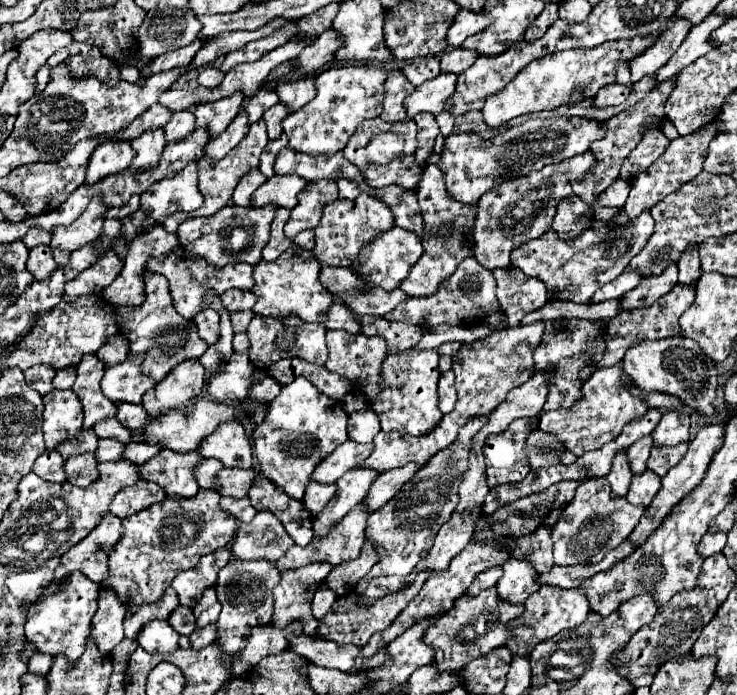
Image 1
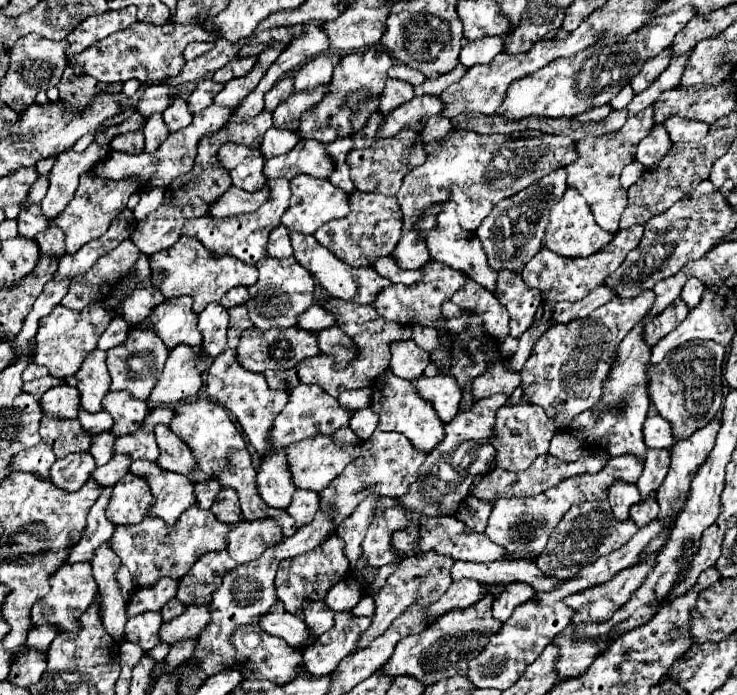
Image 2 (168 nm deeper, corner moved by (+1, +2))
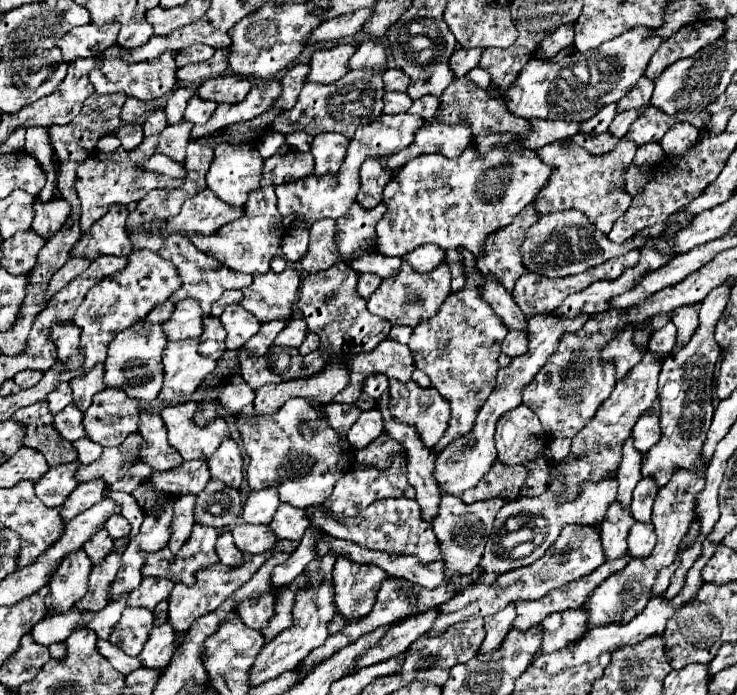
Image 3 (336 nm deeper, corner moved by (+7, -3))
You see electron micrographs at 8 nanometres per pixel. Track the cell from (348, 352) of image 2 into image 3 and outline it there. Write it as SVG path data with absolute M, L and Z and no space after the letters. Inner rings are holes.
M307 333L303 345L299 347L299 353L301 355L309 355L309 353L317 351L317 347L319 347L319 335L317 333Z

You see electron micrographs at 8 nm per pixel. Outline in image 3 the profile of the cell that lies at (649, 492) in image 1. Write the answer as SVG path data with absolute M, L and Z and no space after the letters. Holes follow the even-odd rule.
M635 523L629 531L627 537L629 543L629 553L633 557L645 557L653 551L655 547L655 533L653 533L653 523L645 525L645 523Z

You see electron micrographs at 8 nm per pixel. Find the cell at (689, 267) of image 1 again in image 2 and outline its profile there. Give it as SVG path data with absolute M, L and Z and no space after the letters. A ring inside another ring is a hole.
M689 280L681 292L681 300L687 304L689 310L693 310L701 302L703 292L705 292L705 286L701 280Z

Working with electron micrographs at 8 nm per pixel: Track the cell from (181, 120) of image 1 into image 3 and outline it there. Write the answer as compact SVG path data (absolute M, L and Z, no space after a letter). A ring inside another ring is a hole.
M179 87L179 89L175 89L175 93L171 93L171 97L167 99L167 107L165 107L169 125L181 123L183 113L185 113L185 109L187 109L187 101L189 101L191 97L193 97L193 91L189 91L189 89L185 89L185 87Z

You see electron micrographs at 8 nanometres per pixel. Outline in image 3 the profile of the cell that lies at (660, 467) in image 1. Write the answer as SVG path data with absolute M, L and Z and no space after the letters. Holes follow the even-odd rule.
M653 477L649 479L641 479L633 491L633 501L631 501L631 513L635 521L643 521L649 523L651 521L651 507L653 507L653 499L657 495L657 483L653 481Z

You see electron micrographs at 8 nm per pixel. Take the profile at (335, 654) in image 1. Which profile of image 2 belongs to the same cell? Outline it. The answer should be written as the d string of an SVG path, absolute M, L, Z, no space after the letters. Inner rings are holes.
M279 600L259 618L259 626L265 632L269 632L271 636L283 638L293 648L301 646L307 640L307 628L305 628L303 620L285 612L285 608Z

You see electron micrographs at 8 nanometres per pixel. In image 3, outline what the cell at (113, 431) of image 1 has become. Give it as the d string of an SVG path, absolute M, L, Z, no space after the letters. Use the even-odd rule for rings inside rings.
M71 403L67 405L61 413L55 415L53 427L61 433L61 437L65 437L67 441L77 441L81 437L85 437L85 429L83 429L83 413Z

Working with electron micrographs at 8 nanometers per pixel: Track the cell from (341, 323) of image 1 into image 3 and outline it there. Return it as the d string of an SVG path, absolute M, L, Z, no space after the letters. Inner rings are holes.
M293 319L287 323L287 327L275 337L273 345L287 345L287 347L301 347L305 341L305 335L309 333L305 319Z

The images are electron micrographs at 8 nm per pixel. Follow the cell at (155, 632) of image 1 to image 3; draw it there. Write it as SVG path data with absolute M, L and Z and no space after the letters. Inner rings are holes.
M127 607L121 615L121 621L113 627L109 641L119 645L127 655L139 657L151 629L153 629L153 613L149 609Z

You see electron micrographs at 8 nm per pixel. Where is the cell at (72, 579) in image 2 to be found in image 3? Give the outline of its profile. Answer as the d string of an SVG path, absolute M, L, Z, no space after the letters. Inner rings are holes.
M85 551L69 553L57 571L51 575L49 593L45 597L45 607L53 613L65 613L81 601L87 593L87 579L91 573L91 561L85 557Z

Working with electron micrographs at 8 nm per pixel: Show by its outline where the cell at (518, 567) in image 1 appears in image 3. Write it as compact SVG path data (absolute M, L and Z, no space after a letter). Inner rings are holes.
M515 603L507 605L505 609L501 609L499 613L485 617L485 631L487 637L479 649L479 653L491 653L499 647L499 643L503 641L505 633L509 633L509 629L513 627L513 619L515 619Z

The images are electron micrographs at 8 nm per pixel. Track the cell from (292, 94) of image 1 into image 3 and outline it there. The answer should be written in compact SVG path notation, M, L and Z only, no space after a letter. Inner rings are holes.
M337 45L337 47L331 47L331 49L319 49L313 53L311 61L309 61L309 75L307 75L307 81L313 81L313 83L333 83L337 79L341 79L345 73L347 73L347 61L349 57L357 51L355 45Z

